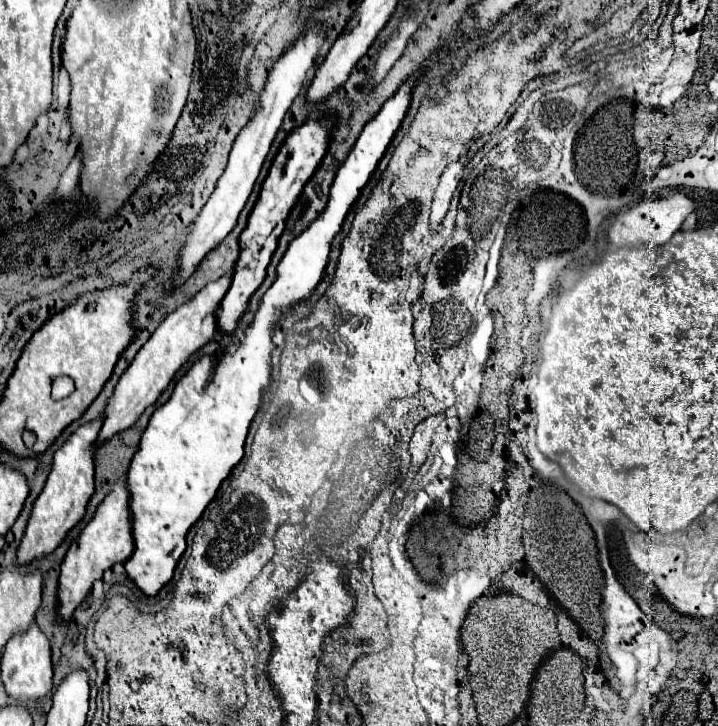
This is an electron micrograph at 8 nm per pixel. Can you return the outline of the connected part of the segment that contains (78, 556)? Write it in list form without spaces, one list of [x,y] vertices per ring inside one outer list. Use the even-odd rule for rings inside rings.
[[[118,481],[112,491],[104,497],[98,505],[90,523],[80,531],[80,537],[70,545],[60,573],[60,587],[58,587],[58,615],[70,617],[80,601],[92,589],[92,583],[102,577],[106,569],[110,569],[118,561],[126,561],[132,555],[134,539],[132,539],[132,517],[130,517],[130,491],[126,481]]]

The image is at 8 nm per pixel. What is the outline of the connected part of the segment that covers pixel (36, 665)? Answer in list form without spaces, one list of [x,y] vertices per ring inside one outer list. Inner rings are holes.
[[[32,621],[24,633],[12,635],[2,653],[2,681],[10,697],[18,701],[40,699],[52,689],[52,647],[48,637]]]

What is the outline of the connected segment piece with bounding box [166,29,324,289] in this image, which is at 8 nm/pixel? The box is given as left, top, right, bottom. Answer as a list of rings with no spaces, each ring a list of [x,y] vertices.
[[[308,29],[306,35],[302,35],[296,45],[292,45],[276,63],[274,67],[270,69],[268,73],[268,81],[266,81],[266,87],[262,91],[262,99],[260,99],[260,109],[256,111],[256,115],[248,121],[248,125],[240,131],[240,135],[236,137],[234,145],[232,145],[232,151],[230,151],[230,161],[228,161],[228,167],[224,171],[224,175],[218,179],[218,185],[214,189],[214,193],[210,195],[208,203],[202,207],[200,215],[196,217],[194,225],[190,227],[190,233],[186,237],[186,243],[180,251],[180,271],[174,275],[172,283],[166,283],[166,287],[174,287],[176,283],[182,283],[186,281],[194,269],[198,267],[198,263],[204,259],[204,255],[214,249],[236,225],[236,219],[240,215],[240,211],[244,209],[250,193],[252,193],[252,187],[258,179],[258,173],[260,173],[260,167],[270,151],[270,145],[282,125],[282,119],[288,111],[288,107],[292,105],[294,97],[300,93],[302,89],[302,83],[306,79],[306,73],[308,69],[312,67],[320,47],[324,43],[324,31],[320,29]]]

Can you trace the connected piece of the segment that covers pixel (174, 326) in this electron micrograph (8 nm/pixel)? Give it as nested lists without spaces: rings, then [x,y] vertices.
[[[234,271],[208,283],[188,303],[180,305],[156,327],[156,331],[150,335],[148,343],[138,351],[138,355],[126,369],[122,381],[118,381],[118,385],[116,385],[114,397],[108,401],[108,407],[104,411],[104,423],[102,423],[102,429],[98,435],[100,437],[98,443],[104,443],[112,435],[132,427],[138,421],[138,417],[144,413],[144,409],[156,403],[160,393],[168,387],[174,373],[188,361],[188,357],[212,339],[212,335],[216,333],[216,327],[218,327],[216,311],[230,287],[232,273]]]

